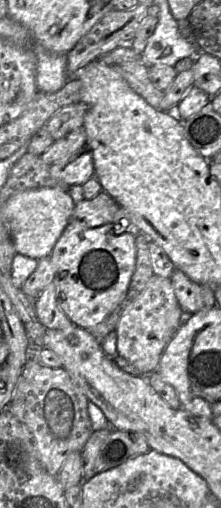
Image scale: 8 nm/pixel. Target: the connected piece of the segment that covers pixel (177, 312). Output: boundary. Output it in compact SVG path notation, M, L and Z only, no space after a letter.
M153 274L141 293L123 305L116 326L117 353L147 376L156 371L163 352L184 321L170 278Z

